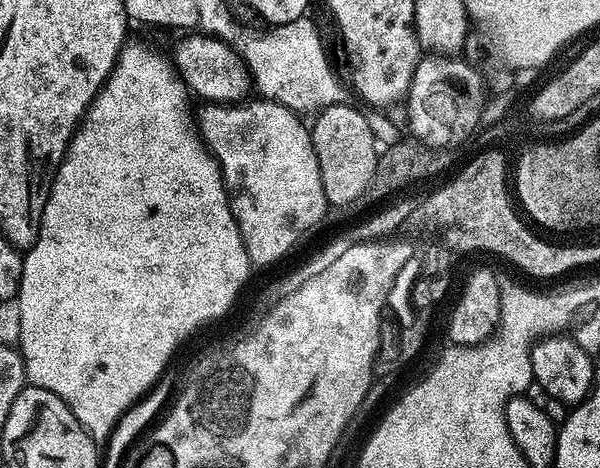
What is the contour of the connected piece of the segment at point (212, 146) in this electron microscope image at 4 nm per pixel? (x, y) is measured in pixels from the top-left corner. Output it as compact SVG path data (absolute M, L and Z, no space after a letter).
M252 99L205 103L200 112L198 136L220 165L220 175L224 177L224 187L230 193L232 213L249 261L253 265L272 264L299 242L303 232L310 231L323 218L323 210L316 207L322 204L324 191L309 129L300 121L303 119L274 100Z

